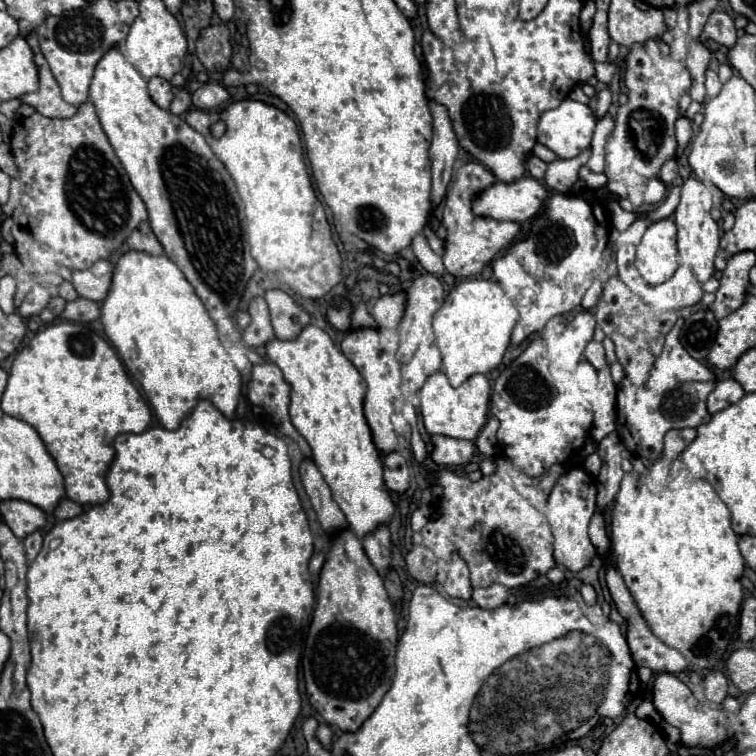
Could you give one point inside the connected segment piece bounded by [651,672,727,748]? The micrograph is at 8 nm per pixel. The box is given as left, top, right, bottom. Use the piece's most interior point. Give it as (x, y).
(702, 725)

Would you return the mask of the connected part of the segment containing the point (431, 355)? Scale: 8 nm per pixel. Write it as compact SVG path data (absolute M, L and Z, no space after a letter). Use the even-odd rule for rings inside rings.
M423 274L415 278L411 288L407 290L407 308L399 324L399 348L397 348L397 360L401 364L401 392L405 398L417 394L423 382L441 368L441 354L439 354L439 348L435 346L431 320L433 320L433 314L443 304L443 296L445 296L443 286L433 274Z

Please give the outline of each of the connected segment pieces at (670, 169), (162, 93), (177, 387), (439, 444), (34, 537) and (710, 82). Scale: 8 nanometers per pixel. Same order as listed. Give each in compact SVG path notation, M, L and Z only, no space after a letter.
M675 160L665 162L665 164L663 164L663 168L661 168L659 178L661 178L665 184L671 184L671 182L677 178L677 162L675 162Z
M151 78L151 80L149 80L149 96L151 96L151 100L153 100L159 108L169 110L169 104L171 104L171 100L173 100L173 88L171 88L171 84L169 84L167 80L163 80L163 78Z
M129 250L123 254L113 272L113 284L107 298L101 302L101 322L104 332L121 356L123 364L137 385L141 386L156 418L167 430L177 430L191 416L199 400L213 402L229 420L235 420L235 408L241 394L241 374L221 346L215 324L211 322L203 302L183 272L165 256L149 256Z
M431 436L431 444L433 444L433 450L429 456L437 466L443 466L443 468L465 466L475 454L475 444L469 440Z
M41 532L29 534L29 536L23 540L23 544L25 544L25 554L27 554L27 560L29 560L29 562L31 562L31 560L35 560L35 556L39 554L39 550L41 550L41 544L43 544Z
M707 70L705 88L707 88L707 96L709 96L709 98L717 96L717 94L719 94L719 90L721 90L721 82L719 82L719 76L717 76L715 72L711 72L711 70Z

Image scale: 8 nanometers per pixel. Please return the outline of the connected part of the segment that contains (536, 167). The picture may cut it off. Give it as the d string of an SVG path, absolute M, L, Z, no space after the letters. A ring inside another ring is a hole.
M529 156L529 158L527 158L527 170L531 172L533 178L543 180L545 170L547 170L547 164L545 164L541 158L537 158L537 156Z

